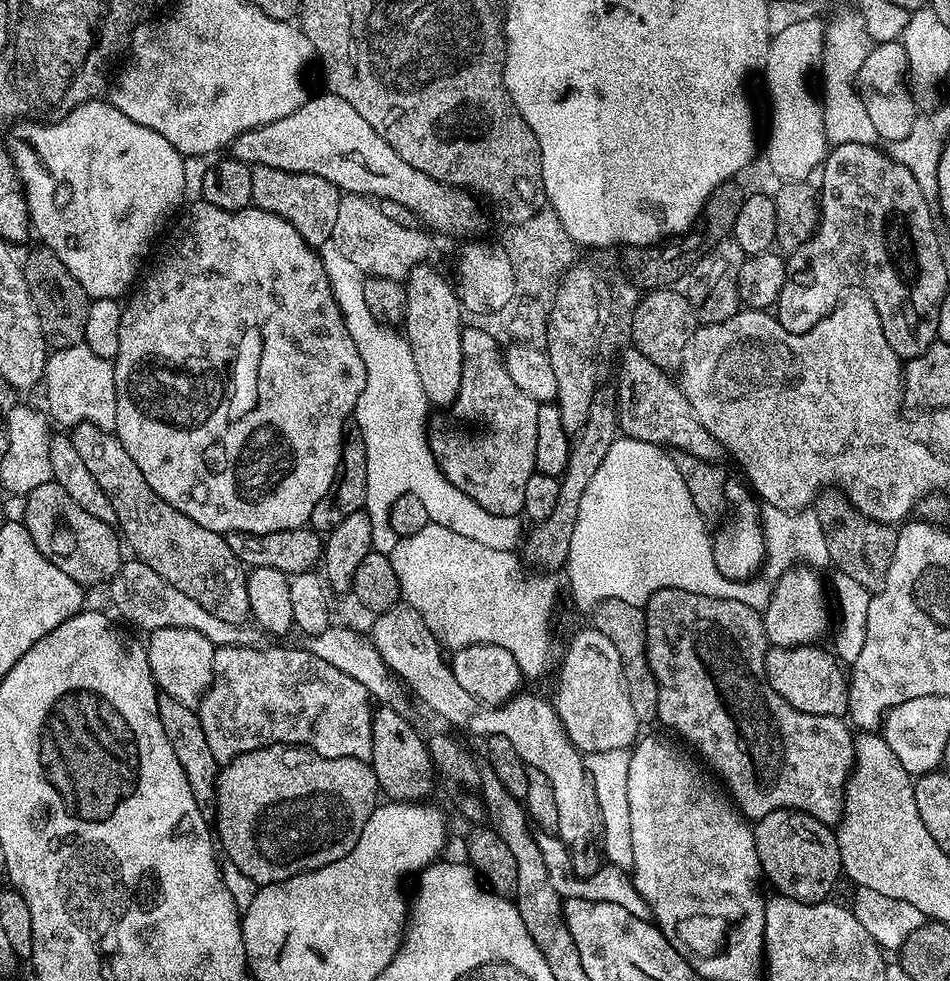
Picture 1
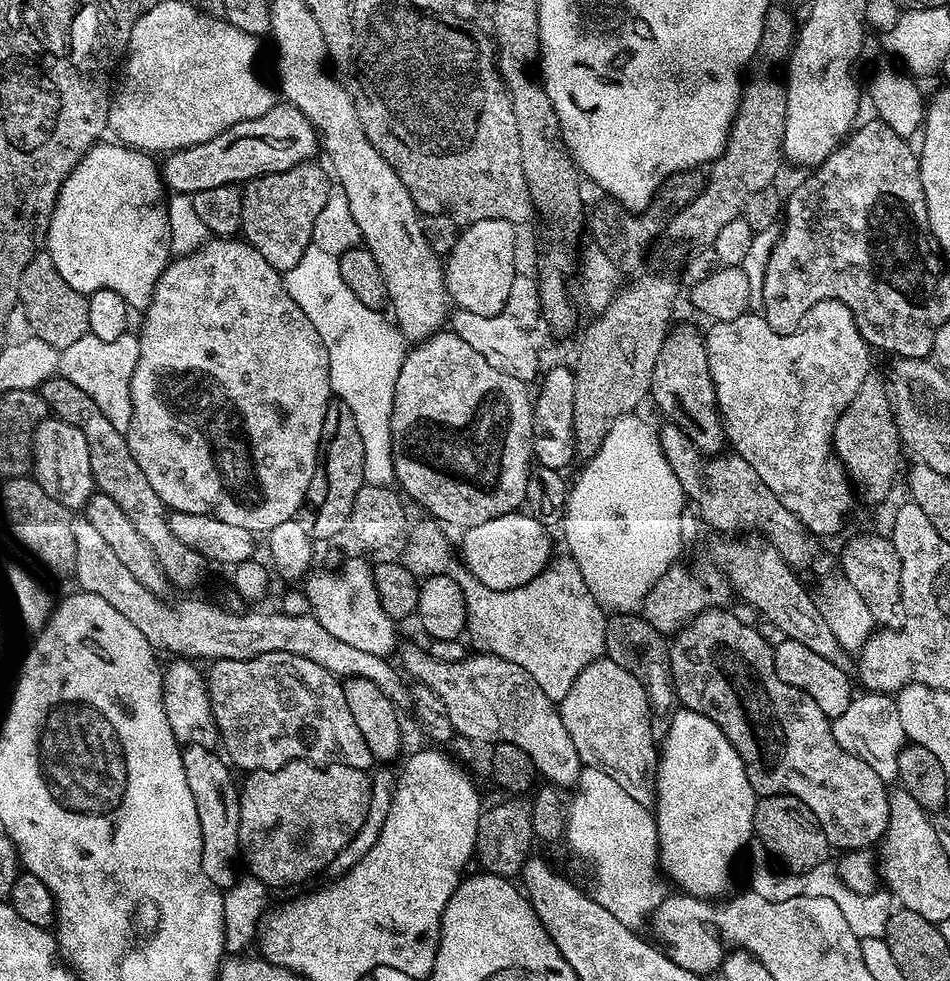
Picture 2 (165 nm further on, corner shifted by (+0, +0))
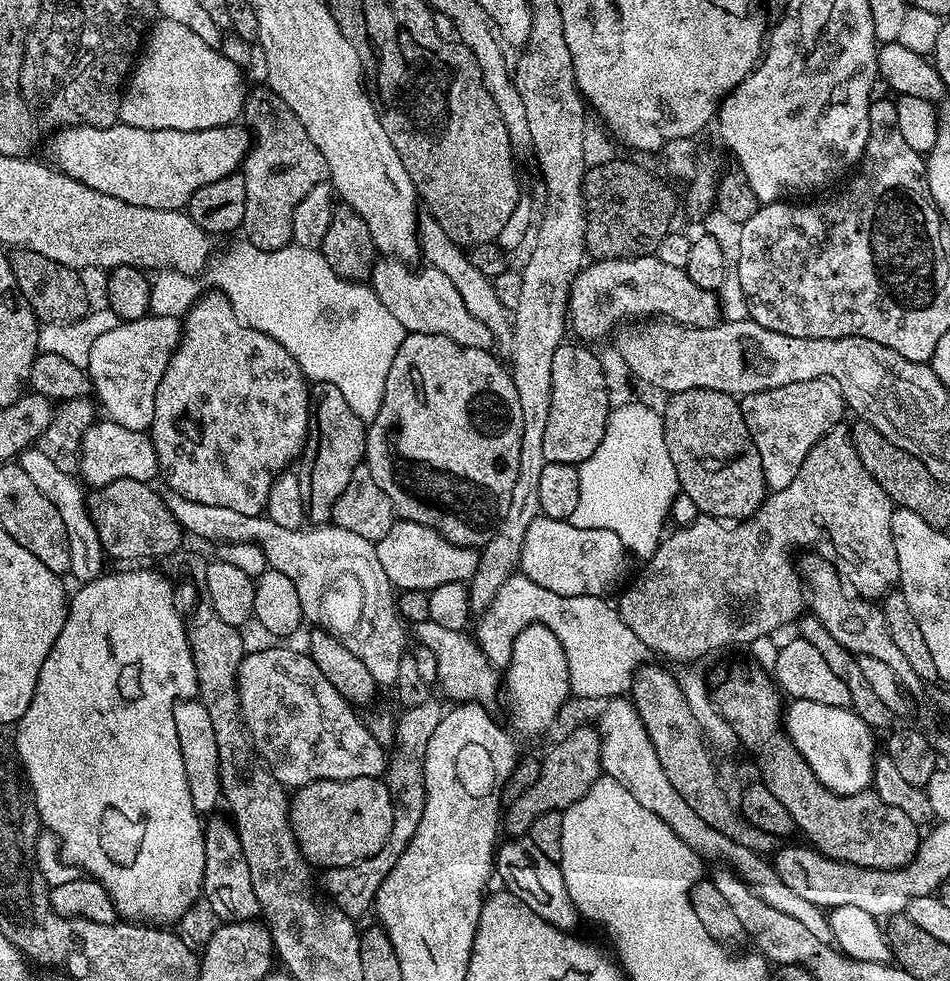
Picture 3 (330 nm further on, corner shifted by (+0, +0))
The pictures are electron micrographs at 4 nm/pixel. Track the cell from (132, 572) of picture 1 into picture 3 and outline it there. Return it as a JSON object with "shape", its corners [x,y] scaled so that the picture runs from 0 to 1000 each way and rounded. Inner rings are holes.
{"shape":[[[40,455],[25,458],[19,466],[19,471],[23,479],[27,479],[32,491],[36,491],[36,495],[40,495],[40,499],[44,499],[44,504],[48,504],[53,512],[57,512],[57,520],[61,520],[62,526],[65,527],[65,536],[69,536],[69,544],[74,552],[75,586],[81,587],[81,592],[84,593],[102,591],[111,582],[112,568],[97,525],[93,523],[91,502],[85,490],[80,485],[69,483],[69,479],[61,479],[61,475],[57,475],[57,470],[48,467],[48,463],[44,463]]]}

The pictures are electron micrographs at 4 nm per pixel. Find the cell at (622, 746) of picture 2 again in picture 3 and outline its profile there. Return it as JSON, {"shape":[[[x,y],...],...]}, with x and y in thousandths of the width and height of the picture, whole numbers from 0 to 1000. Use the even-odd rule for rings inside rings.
{"shape":[[[643,710],[637,718],[639,718],[636,724],[632,728],[629,736],[627,736],[627,743],[632,747],[632,780],[633,786],[642,792],[645,792],[648,797],[655,798],[659,805],[663,805],[663,809],[667,810],[680,826],[684,826],[685,829],[691,830],[697,837],[701,838],[703,842],[713,850],[714,854],[717,854],[722,858],[722,862],[726,862],[728,866],[738,873],[738,876],[744,877],[758,877],[754,879],[761,879],[768,882],[771,887],[775,889],[780,896],[787,899],[788,903],[797,911],[798,915],[802,916],[802,919],[806,919],[808,924],[813,924],[815,928],[820,928],[823,932],[828,932],[834,936],[837,936],[848,945],[848,948],[853,949],[853,952],[857,953],[857,956],[861,960],[865,960],[867,963],[878,964],[880,957],[874,942],[872,940],[872,933],[868,927],[859,924],[857,920],[852,919],[848,915],[841,914],[837,911],[832,903],[827,903],[827,899],[823,899],[817,889],[816,882],[808,878],[801,870],[796,867],[789,867],[787,863],[780,862],[776,859],[768,857],[764,851],[759,850],[752,843],[747,842],[745,838],[741,838],[739,834],[735,834],[735,830],[731,829],[725,821],[721,818],[721,814],[714,809],[714,805],[709,804],[709,801],[705,800],[705,795],[701,791],[701,785],[697,784],[697,777],[693,774],[692,766],[688,765],[687,757],[684,756],[683,748],[680,746],[679,738],[674,732],[674,728],[669,724],[669,719],[666,718],[664,713],[660,710]]]}

